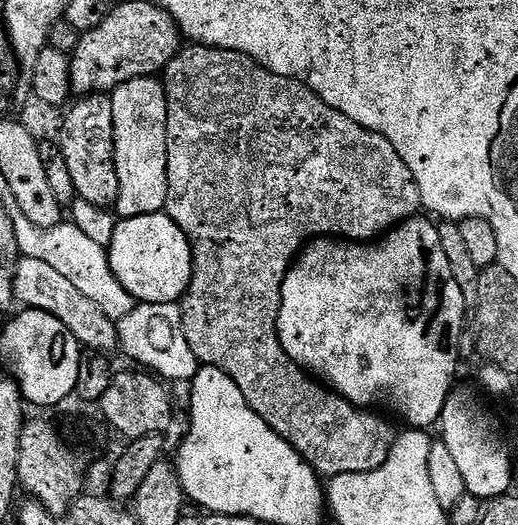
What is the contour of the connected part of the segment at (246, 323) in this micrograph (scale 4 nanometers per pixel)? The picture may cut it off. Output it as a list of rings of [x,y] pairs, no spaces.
[[[189,44],[182,49],[181,53],[177,54],[175,60],[173,60],[168,68],[165,69],[163,72],[163,81],[165,83],[165,92],[169,100],[169,200],[167,203],[167,213],[169,217],[175,220],[175,224],[179,224],[179,228],[187,235],[189,241],[193,243],[193,283],[190,284],[189,291],[187,291],[183,301],[180,303],[181,312],[183,314],[183,332],[186,333],[187,342],[191,344],[191,349],[195,352],[195,356],[201,364],[214,366],[223,372],[227,372],[227,376],[231,376],[231,380],[235,380],[235,384],[239,384],[239,392],[243,392],[247,404],[251,404],[253,411],[258,414],[258,416],[263,419],[280,438],[287,440],[287,444],[291,444],[291,448],[295,448],[305,458],[305,461],[308,462],[311,469],[317,471],[318,475],[324,476],[326,479],[330,480],[335,477],[343,476],[344,473],[369,473],[372,470],[377,470],[387,460],[387,456],[391,452],[391,448],[395,441],[395,429],[393,430],[392,424],[389,423],[387,419],[380,418],[379,415],[373,414],[377,412],[370,412],[368,409],[352,406],[350,402],[341,397],[340,394],[314,381],[306,371],[302,370],[297,363],[291,360],[291,356],[283,348],[281,337],[277,331],[277,321],[279,320],[279,312],[281,311],[281,293],[283,292],[285,278],[289,275],[289,269],[295,265],[299,255],[304,251],[310,240],[316,240],[326,236],[332,236],[337,240],[373,240],[400,226],[402,222],[406,222],[407,219],[414,217],[414,215],[422,209],[419,184],[415,180],[411,168],[407,168],[407,164],[403,164],[399,152],[395,152],[395,148],[391,148],[391,144],[387,140],[383,140],[383,136],[379,136],[375,132],[371,132],[367,128],[355,124],[355,120],[347,120],[347,116],[343,116],[343,112],[331,108],[322,98],[318,98],[317,94],[312,88],[310,88],[310,86],[306,86],[303,82],[297,82],[294,78],[279,76],[275,72],[263,68],[251,56],[243,56],[239,52],[231,52],[230,50],[220,50],[214,46]]]

